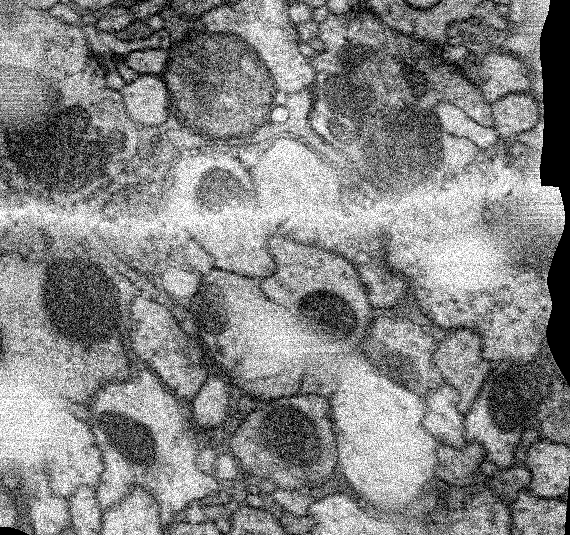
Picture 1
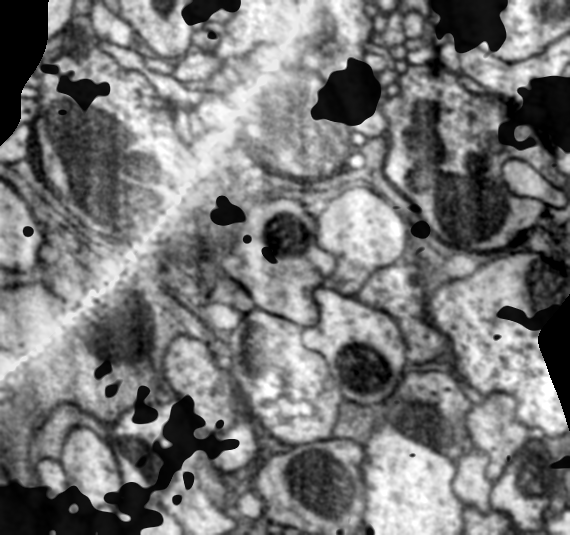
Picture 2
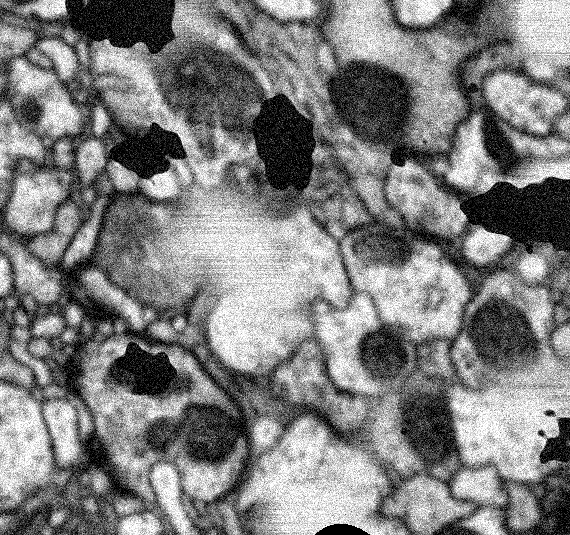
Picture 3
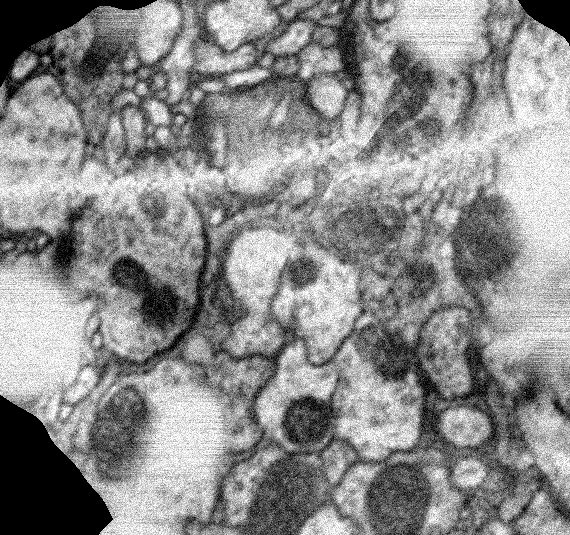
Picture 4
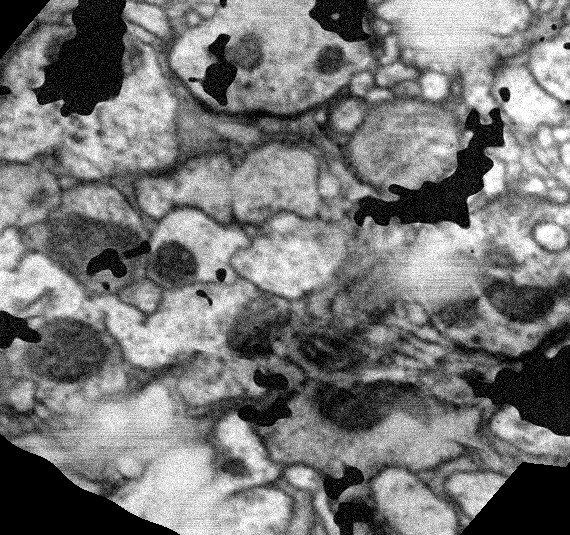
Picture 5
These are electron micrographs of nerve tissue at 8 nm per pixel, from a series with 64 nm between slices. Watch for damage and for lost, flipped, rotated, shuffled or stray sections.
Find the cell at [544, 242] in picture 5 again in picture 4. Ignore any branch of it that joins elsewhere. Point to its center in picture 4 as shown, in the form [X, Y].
[382, 6]

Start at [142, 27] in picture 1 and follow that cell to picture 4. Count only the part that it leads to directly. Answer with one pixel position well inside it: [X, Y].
[284, 66]

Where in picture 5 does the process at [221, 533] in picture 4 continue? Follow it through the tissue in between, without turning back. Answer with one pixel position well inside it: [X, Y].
[21, 193]

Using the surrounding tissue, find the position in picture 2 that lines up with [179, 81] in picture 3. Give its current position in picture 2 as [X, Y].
[110, 140]

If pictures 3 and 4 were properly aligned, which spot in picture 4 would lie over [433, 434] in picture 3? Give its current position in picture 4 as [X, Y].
[277, 511]

